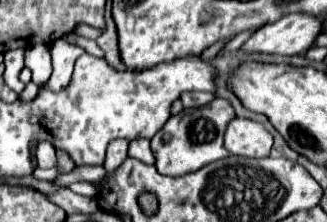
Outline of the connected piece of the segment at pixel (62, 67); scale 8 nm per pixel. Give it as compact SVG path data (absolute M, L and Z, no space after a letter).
M56 40L52 44L52 68L54 68L54 72L46 84L52 92L64 90L64 86L68 84L68 80L72 76L72 64L76 62L76 58L80 54L84 54L82 48L72 46L64 40Z

